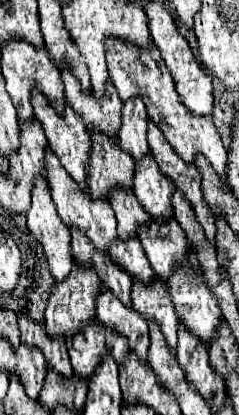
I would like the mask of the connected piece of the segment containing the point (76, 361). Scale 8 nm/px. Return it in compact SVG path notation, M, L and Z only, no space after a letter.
M94 324L94 328L86 328L86 332L78 332L78 336L70 338L70 360L74 372L88 380L94 368L102 362L106 354L112 354L114 360L120 364L130 348L126 348L126 340L102 324Z

